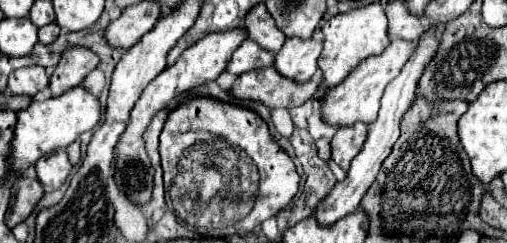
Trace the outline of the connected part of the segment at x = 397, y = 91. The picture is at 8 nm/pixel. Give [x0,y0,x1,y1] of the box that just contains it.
[313,25,439,227]

